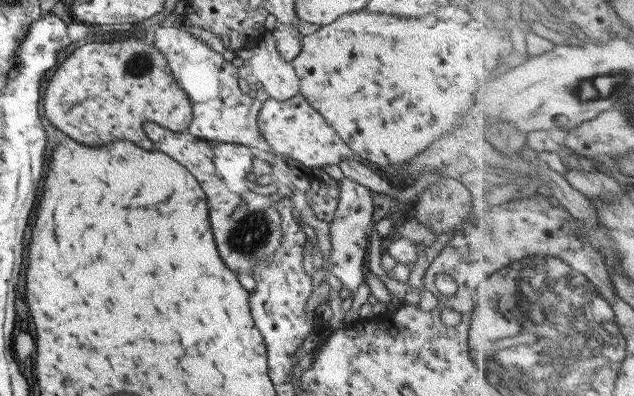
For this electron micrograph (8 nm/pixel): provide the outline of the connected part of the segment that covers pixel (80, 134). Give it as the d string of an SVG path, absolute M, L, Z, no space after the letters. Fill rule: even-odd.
M129 38L118 43L90 43L76 49L54 73L45 92L44 107L47 119L60 131L70 135L74 141L86 145L106 145L116 139L128 139L138 147L150 151L154 145L142 131L144 121L158 123L175 132L188 129L192 121L192 101L178 85L167 59L154 44L146 45L144 40Z

